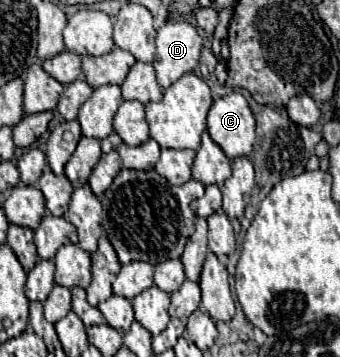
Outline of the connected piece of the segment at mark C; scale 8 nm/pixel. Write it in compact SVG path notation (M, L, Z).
M233 92L213 102L207 114L207 132L223 144L223 152L231 156L249 156L255 142L255 118L243 94Z

